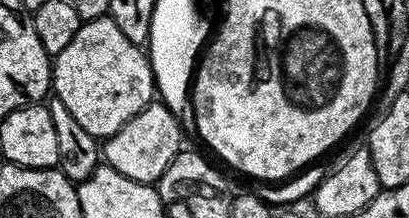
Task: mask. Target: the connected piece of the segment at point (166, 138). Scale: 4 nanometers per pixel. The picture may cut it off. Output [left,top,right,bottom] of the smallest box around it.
[102,101,182,184]

